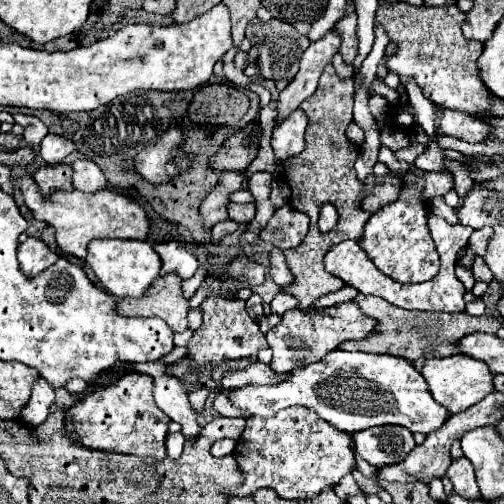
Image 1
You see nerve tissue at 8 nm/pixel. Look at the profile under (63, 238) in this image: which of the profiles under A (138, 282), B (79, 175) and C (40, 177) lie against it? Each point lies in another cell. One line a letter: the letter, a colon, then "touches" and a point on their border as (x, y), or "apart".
A: touches (112, 238)
B: touches (89, 193)
C: touches (51, 193)

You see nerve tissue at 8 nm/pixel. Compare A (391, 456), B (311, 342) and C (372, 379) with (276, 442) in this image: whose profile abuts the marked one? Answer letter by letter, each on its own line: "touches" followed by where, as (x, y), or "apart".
A: touches (352, 444)
B: apart
C: touches (312, 411)

